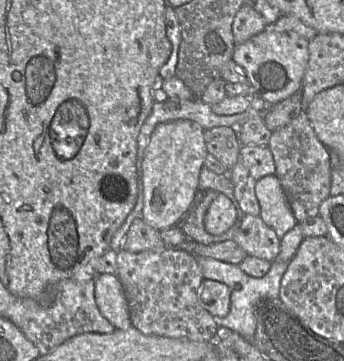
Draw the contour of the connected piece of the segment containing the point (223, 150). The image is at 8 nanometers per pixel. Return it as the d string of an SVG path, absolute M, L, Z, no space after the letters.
M214 127L204 130L206 149L220 161L227 170L231 170L237 162L242 144L231 127Z

